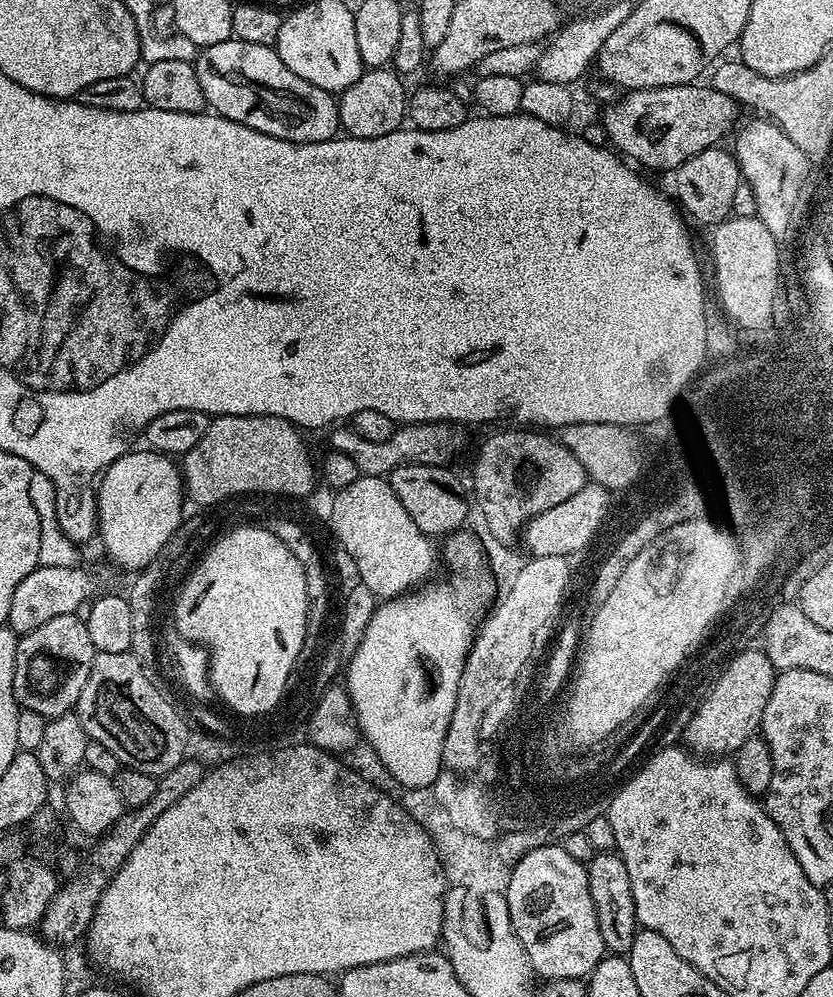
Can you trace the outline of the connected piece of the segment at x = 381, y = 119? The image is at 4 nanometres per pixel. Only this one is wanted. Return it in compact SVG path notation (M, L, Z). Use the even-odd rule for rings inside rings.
M388 66L364 71L358 82L354 82L338 96L338 118L343 135L373 140L401 131L408 114L409 98L409 93L404 92L403 83L405 81Z

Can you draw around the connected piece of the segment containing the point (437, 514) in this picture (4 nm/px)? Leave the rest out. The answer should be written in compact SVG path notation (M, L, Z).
M400 464L386 477L394 494L398 494L398 502L402 502L406 514L414 518L414 526L418 526L418 530L429 538L447 538L463 529L468 508L470 512L469 497L460 493L460 484L450 469L439 464Z

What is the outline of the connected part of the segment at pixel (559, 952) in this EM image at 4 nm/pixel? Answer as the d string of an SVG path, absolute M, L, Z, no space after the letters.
M555 842L530 850L510 869L506 881L510 922L525 948L533 973L537 977L544 976L545 981L580 980L591 976L596 963L604 959L606 949L602 930L598 930L598 918L594 914L594 898L590 898L587 867L581 861L570 858L564 847Z

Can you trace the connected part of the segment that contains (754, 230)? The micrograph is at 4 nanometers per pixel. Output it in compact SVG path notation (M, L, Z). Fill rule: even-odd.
M732 216L715 225L712 236L712 272L716 275L716 296L724 312L744 328L773 323L773 312L782 288L781 245L766 230L759 216Z

